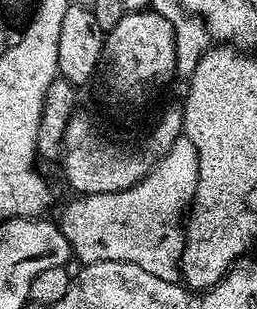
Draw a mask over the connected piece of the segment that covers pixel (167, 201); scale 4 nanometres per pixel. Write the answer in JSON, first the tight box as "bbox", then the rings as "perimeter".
{"bbox":[61,135,198,281],"perimeter":[[[184,135],[176,139],[176,143],[168,152],[161,154],[153,162],[152,168],[142,180],[132,187],[115,193],[88,193],[79,196],[62,213],[61,228],[66,231],[66,238],[75,258],[79,262],[91,261],[123,261],[136,263],[136,267],[144,267],[151,275],[165,281],[178,281],[182,268],[182,252],[186,242],[184,218],[196,195],[198,182],[198,152],[192,147],[192,139]]]}

